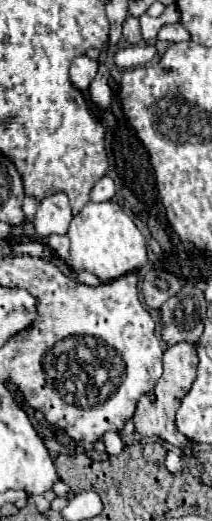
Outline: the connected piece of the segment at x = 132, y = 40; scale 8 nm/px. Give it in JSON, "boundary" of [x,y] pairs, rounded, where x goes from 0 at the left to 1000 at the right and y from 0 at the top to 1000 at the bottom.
{"boundary":[[[594,35],[594,42],[585,42],[585,50],[575,50],[575,69],[585,69],[585,77],[604,81],[604,84],[651,84],[651,81],[670,81],[670,65],[660,65],[660,46],[651,46],[651,38],[642,35]]]}

